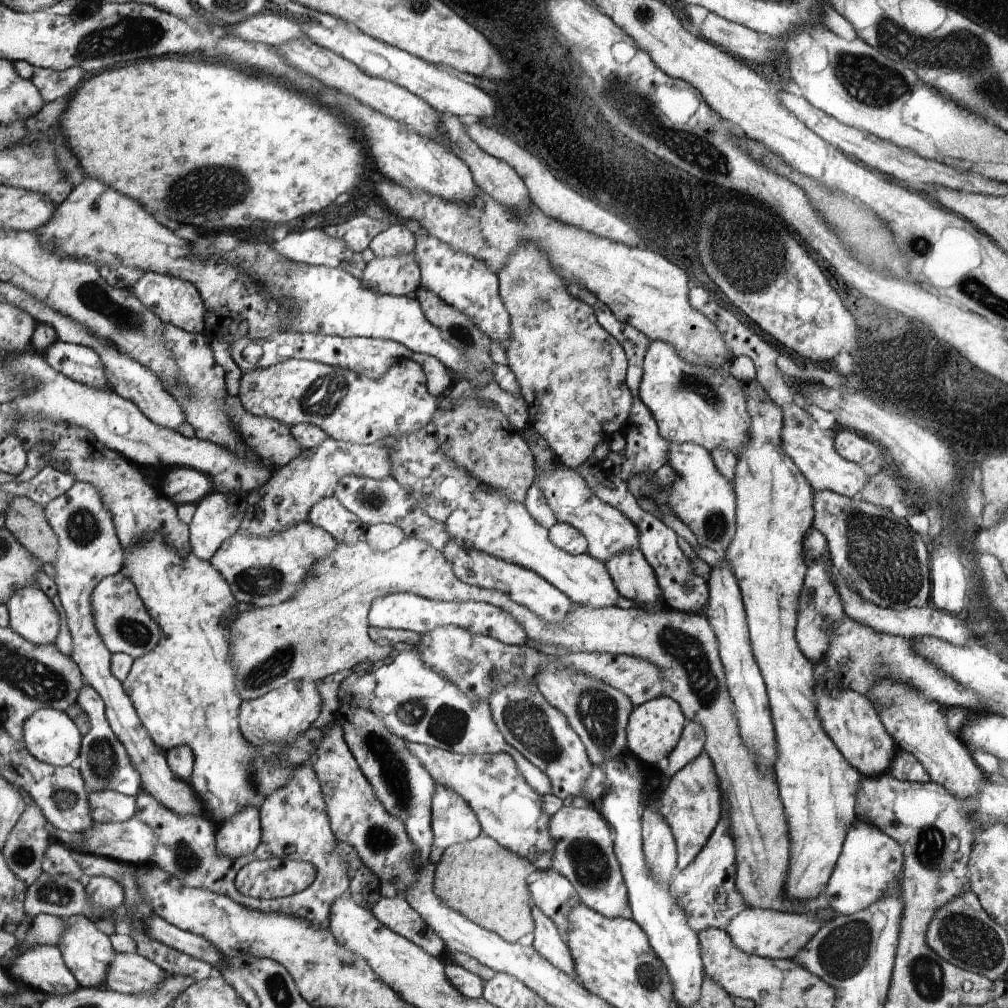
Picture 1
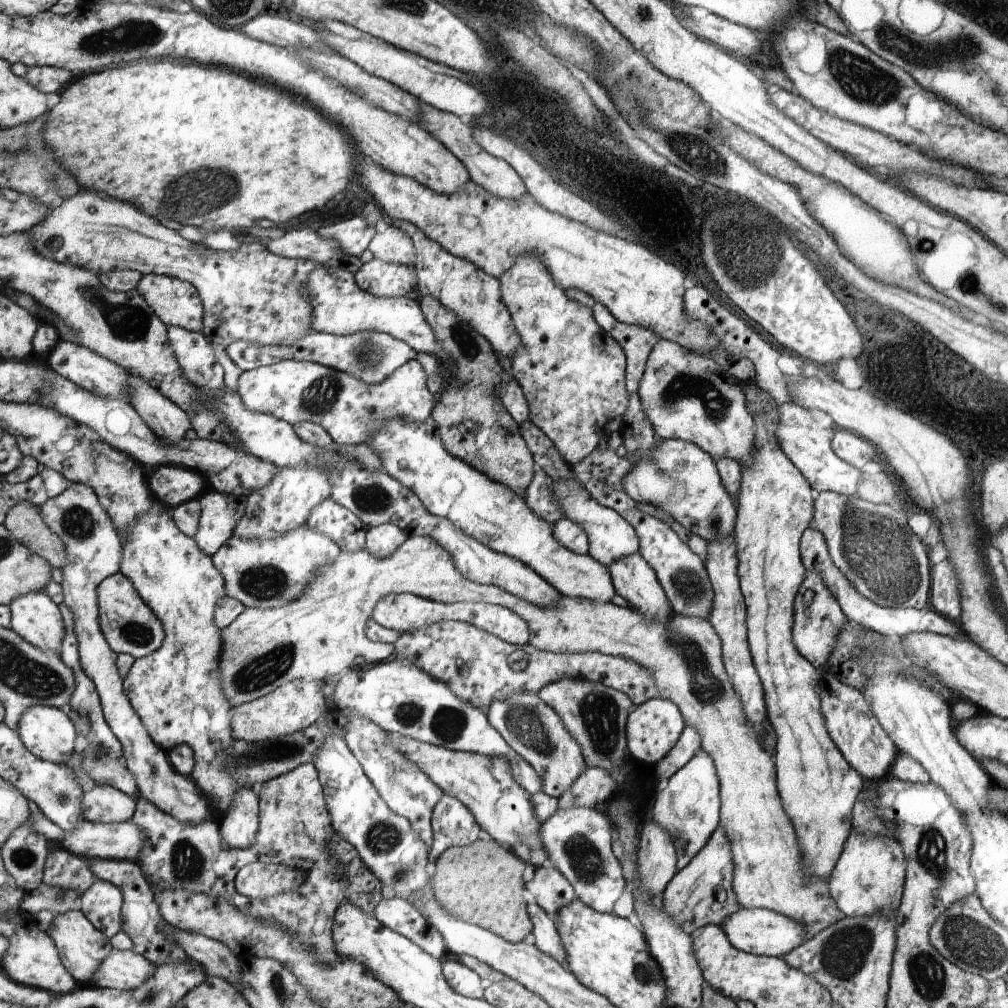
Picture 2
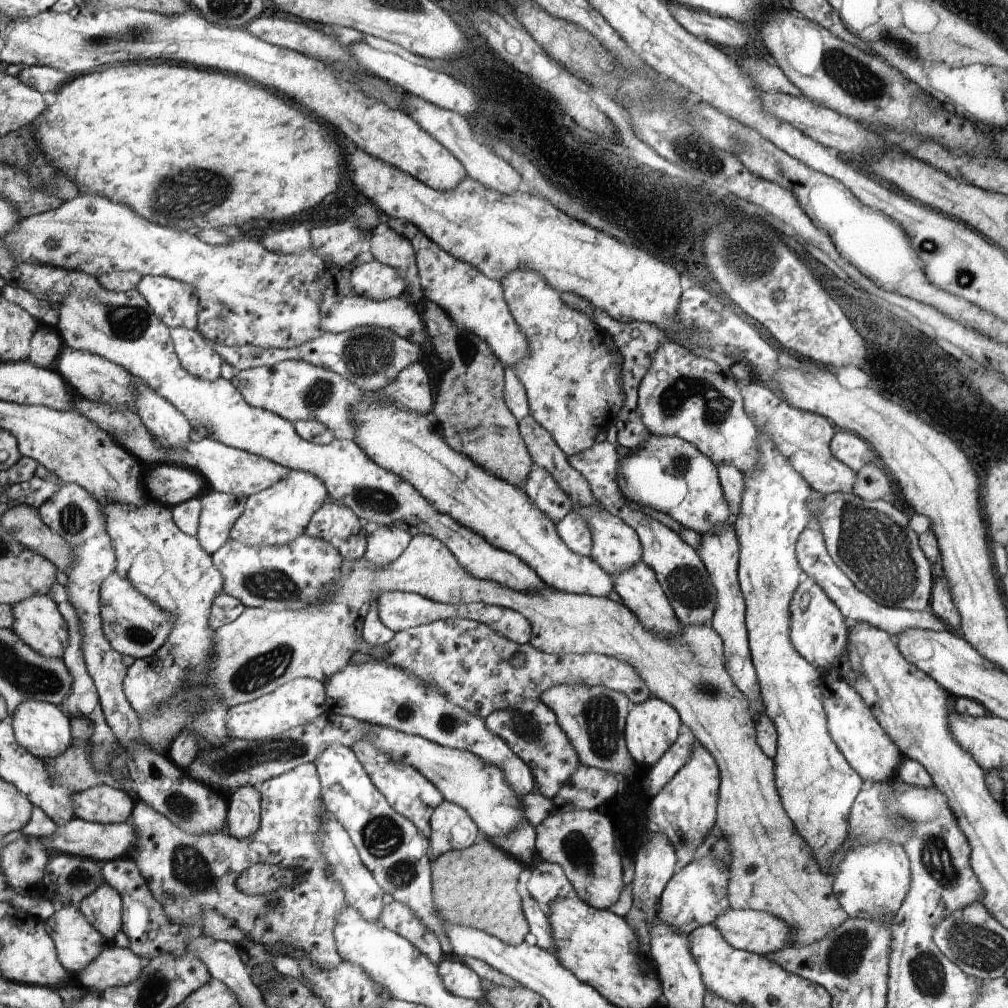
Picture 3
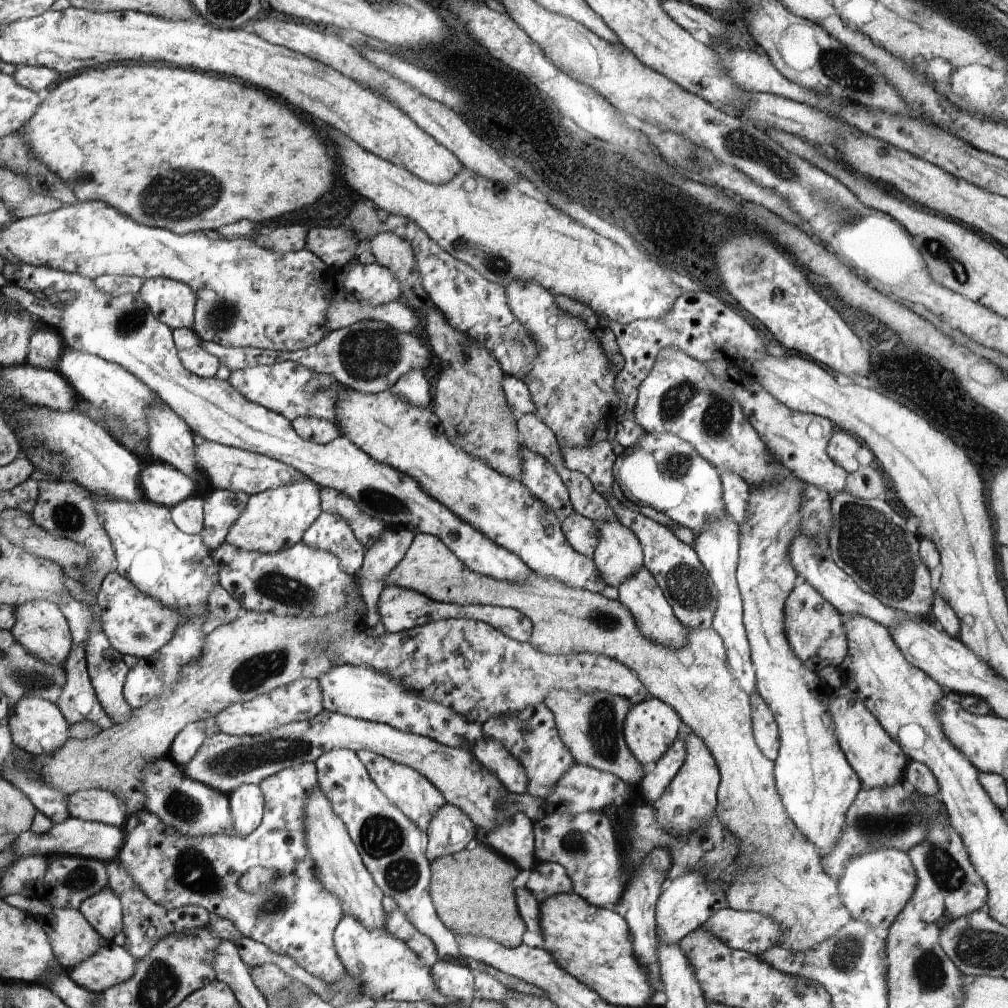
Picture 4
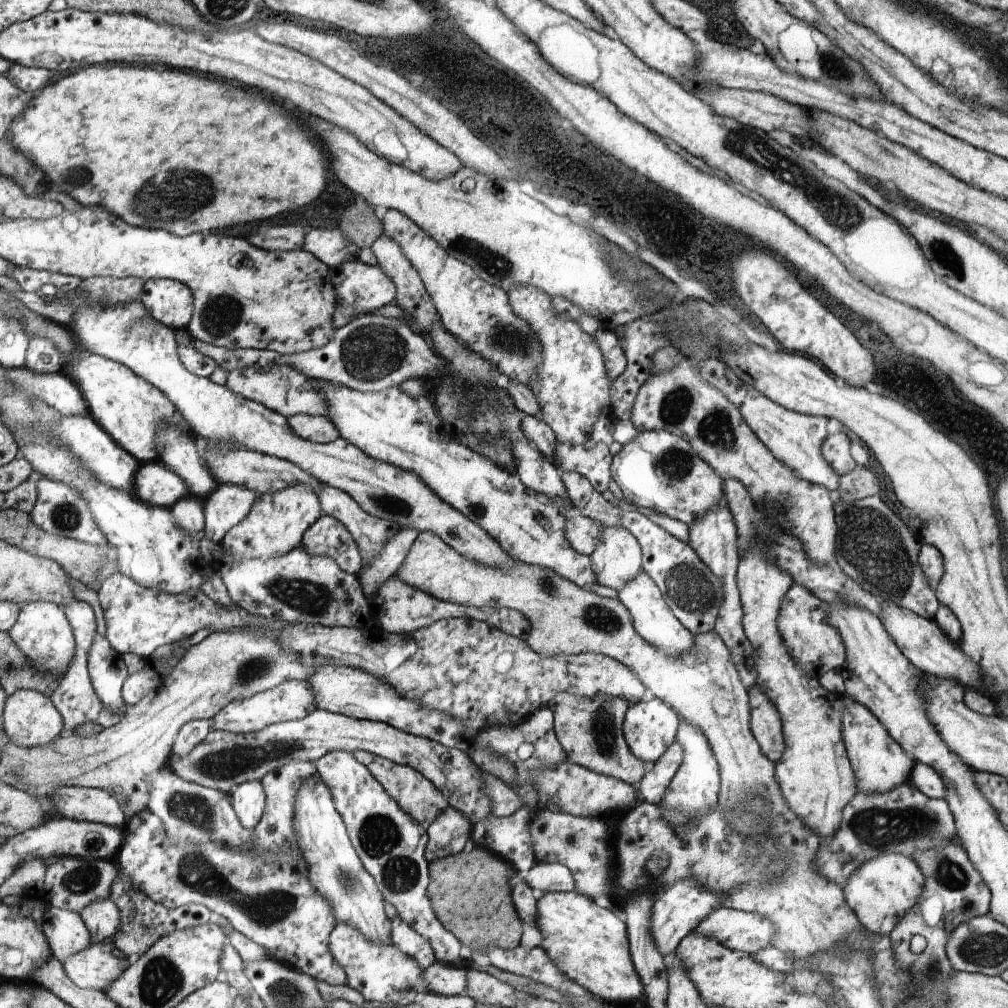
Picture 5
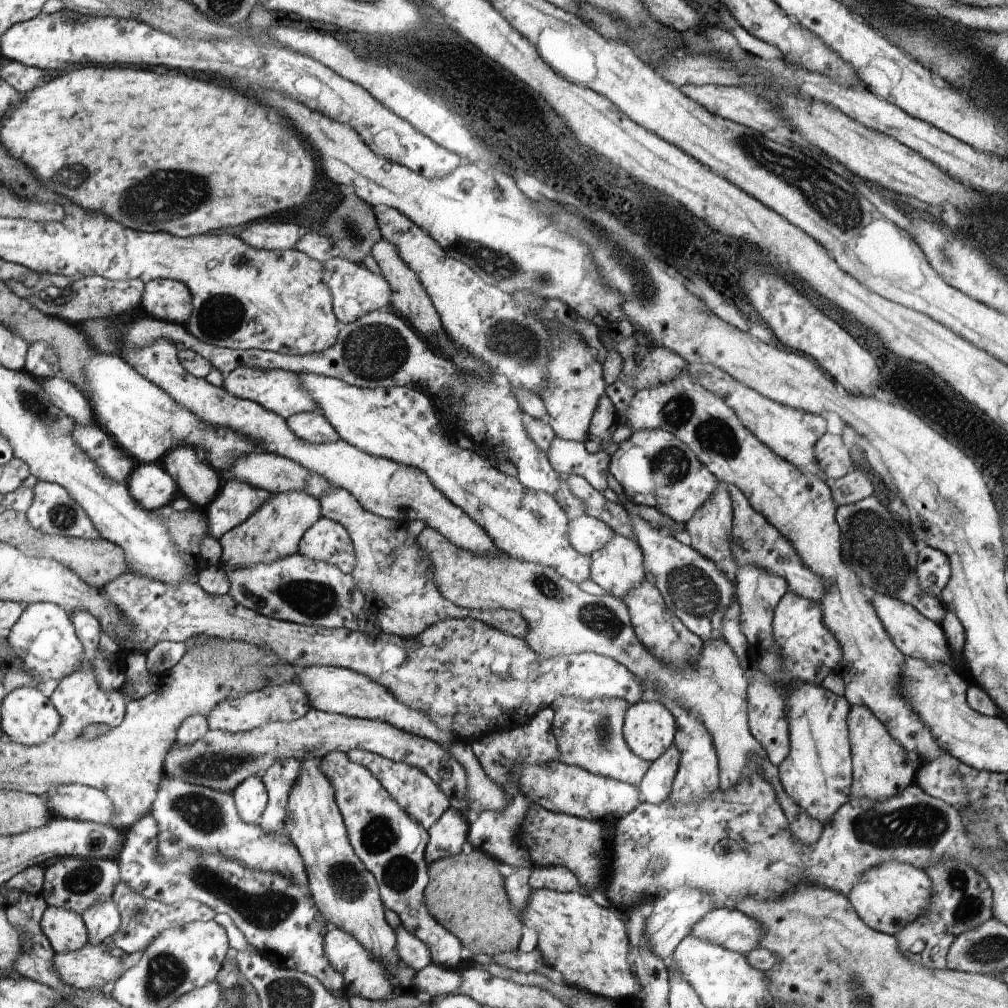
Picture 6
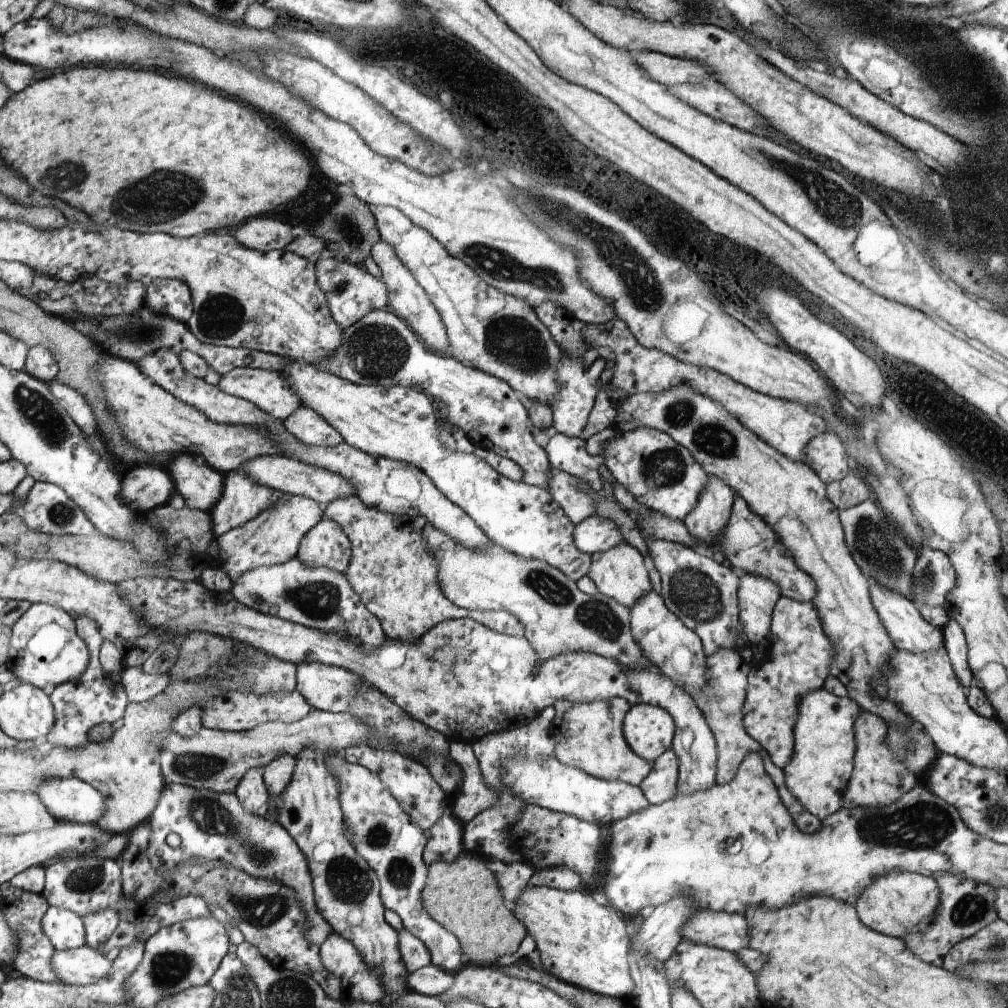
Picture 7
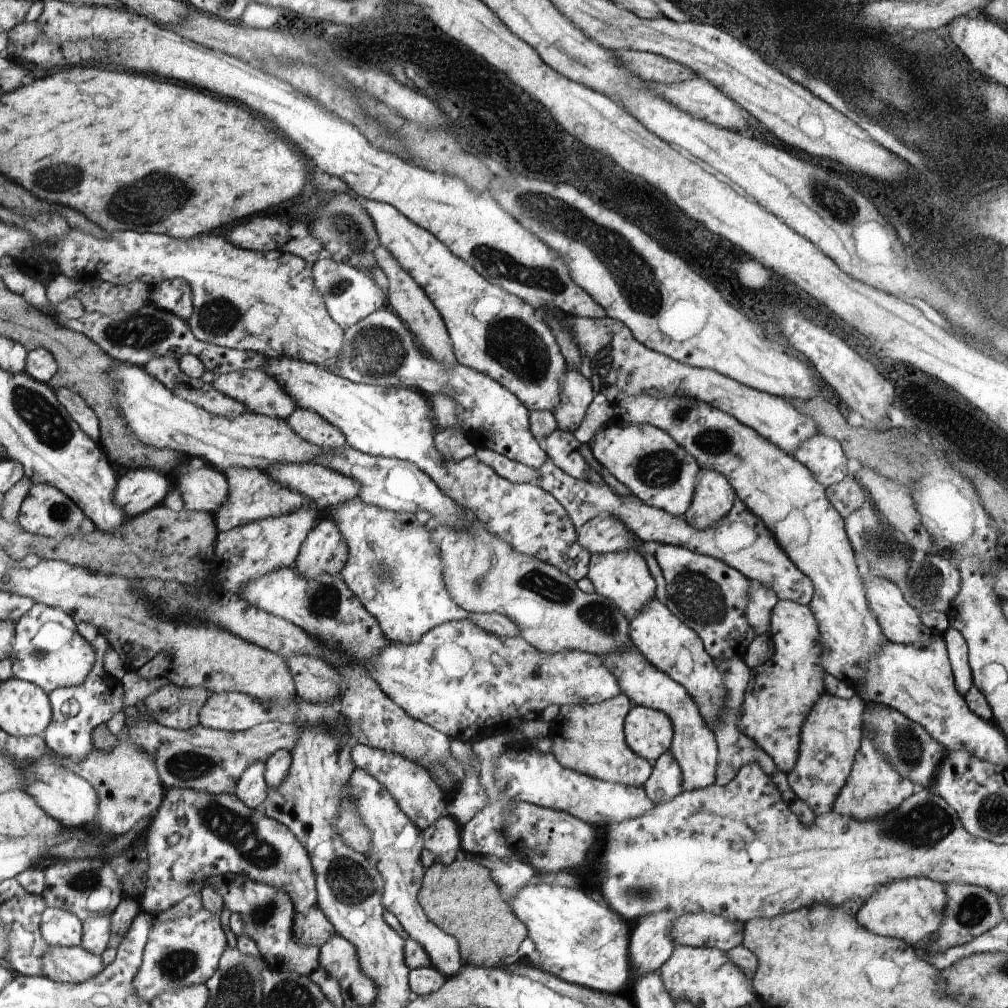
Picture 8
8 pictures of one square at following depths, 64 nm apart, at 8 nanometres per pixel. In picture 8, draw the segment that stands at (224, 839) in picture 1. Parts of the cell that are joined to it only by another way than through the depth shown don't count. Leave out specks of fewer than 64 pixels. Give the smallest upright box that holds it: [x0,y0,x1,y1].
[235,762,268,811]

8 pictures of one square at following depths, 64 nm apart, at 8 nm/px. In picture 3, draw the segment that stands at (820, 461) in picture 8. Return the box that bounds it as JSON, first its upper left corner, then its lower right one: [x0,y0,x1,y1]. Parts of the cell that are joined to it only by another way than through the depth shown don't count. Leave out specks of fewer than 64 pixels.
[829,429,870,471]

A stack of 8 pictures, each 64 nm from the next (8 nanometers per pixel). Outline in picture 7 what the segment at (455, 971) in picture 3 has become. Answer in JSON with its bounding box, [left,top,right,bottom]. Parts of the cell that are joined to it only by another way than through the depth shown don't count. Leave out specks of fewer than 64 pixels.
[406,964,454,996]

